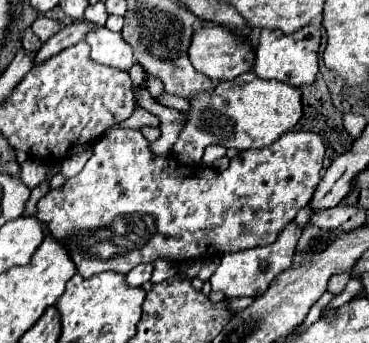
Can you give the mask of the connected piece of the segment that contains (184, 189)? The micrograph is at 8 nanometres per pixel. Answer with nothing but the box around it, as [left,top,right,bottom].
[36,129,324,279]

